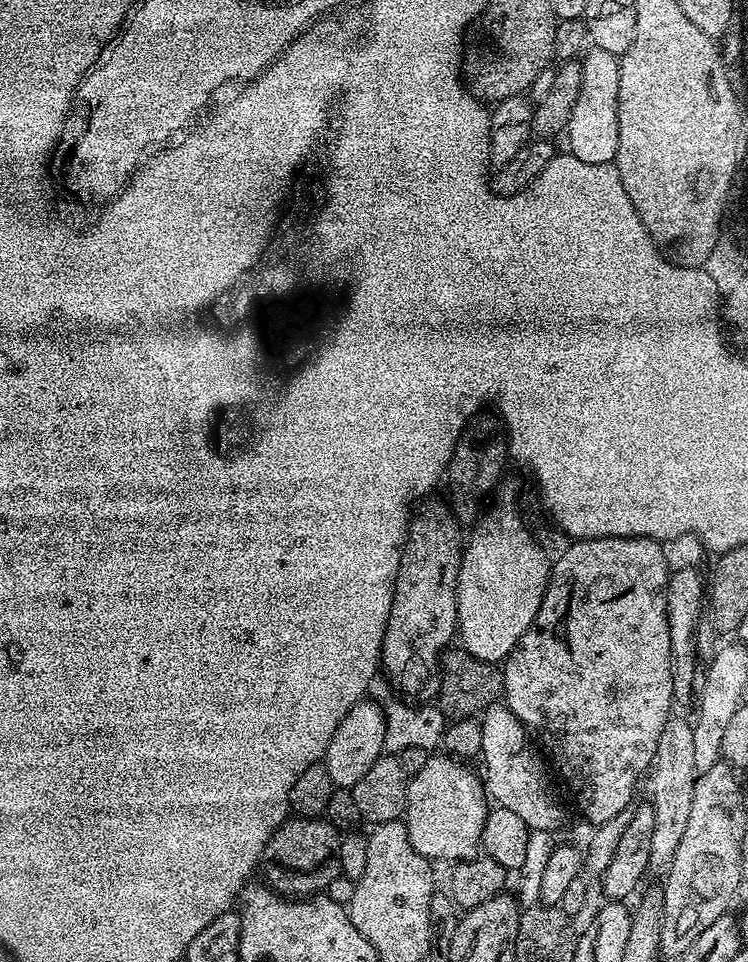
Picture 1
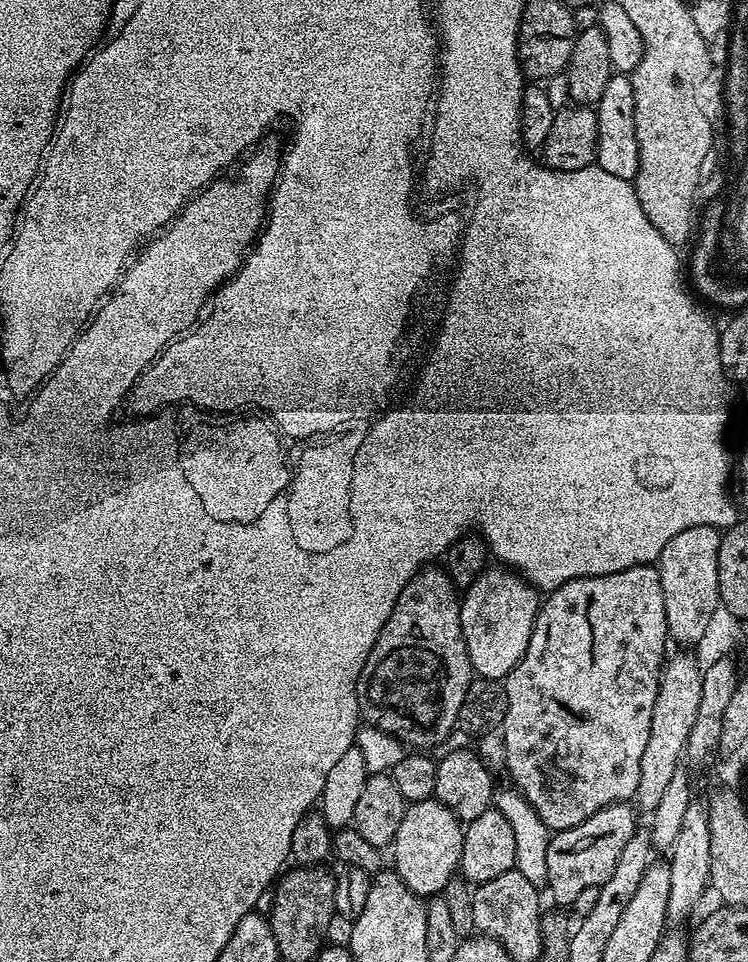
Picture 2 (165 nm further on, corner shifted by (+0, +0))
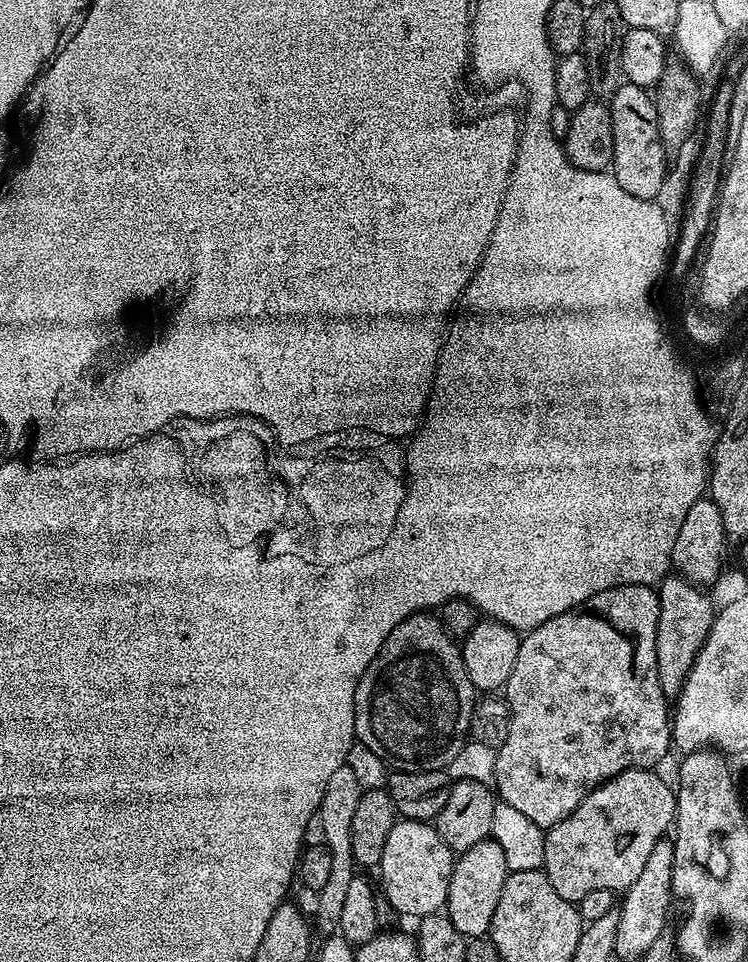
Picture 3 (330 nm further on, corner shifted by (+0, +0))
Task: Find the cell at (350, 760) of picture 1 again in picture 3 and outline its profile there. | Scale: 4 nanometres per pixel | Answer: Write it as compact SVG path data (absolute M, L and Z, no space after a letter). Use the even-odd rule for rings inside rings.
M347 766L334 770L333 776L330 777L330 782L326 782L326 790L324 797L320 803L320 811L318 813L318 824L320 820L320 832L324 835L322 844L328 848L331 857L330 878L327 879L326 884L315 893L316 898L316 924L314 920L314 928L321 932L321 937L327 938L339 929L340 919L342 918L342 905L346 898L346 893L352 877L354 875L354 861L352 858L352 847L350 846L350 834L354 826L354 810L358 807L358 798L360 797L362 789L358 784L358 779L354 776L352 769Z

